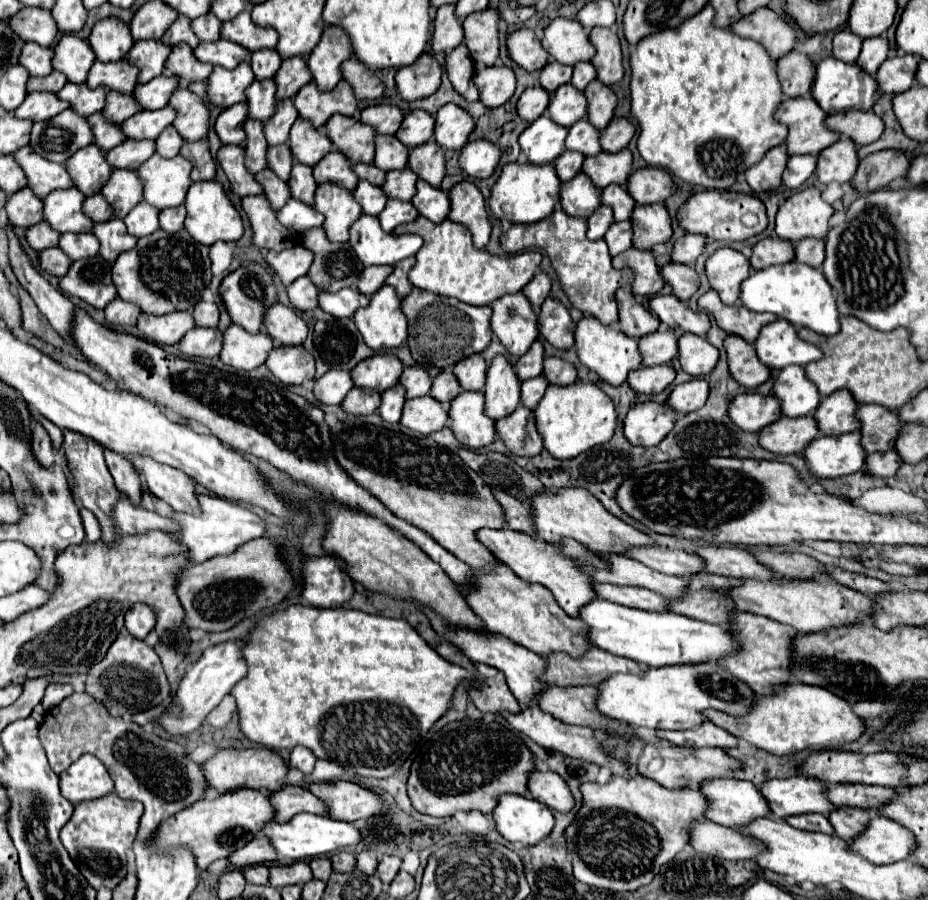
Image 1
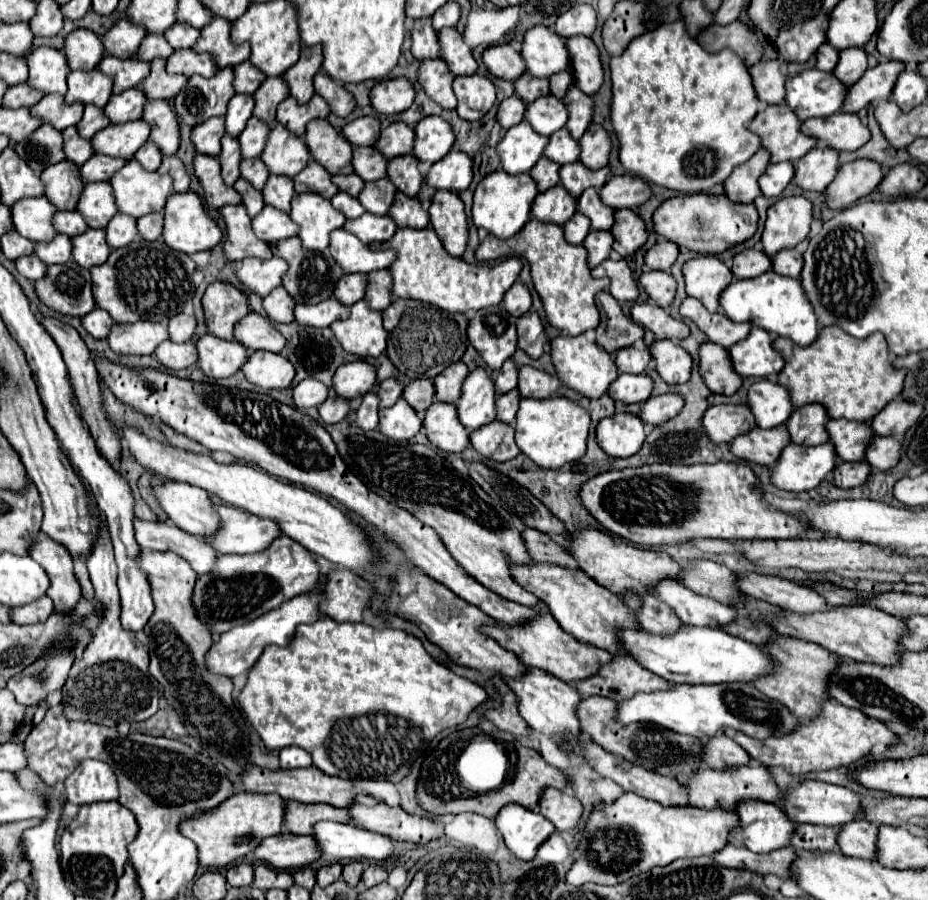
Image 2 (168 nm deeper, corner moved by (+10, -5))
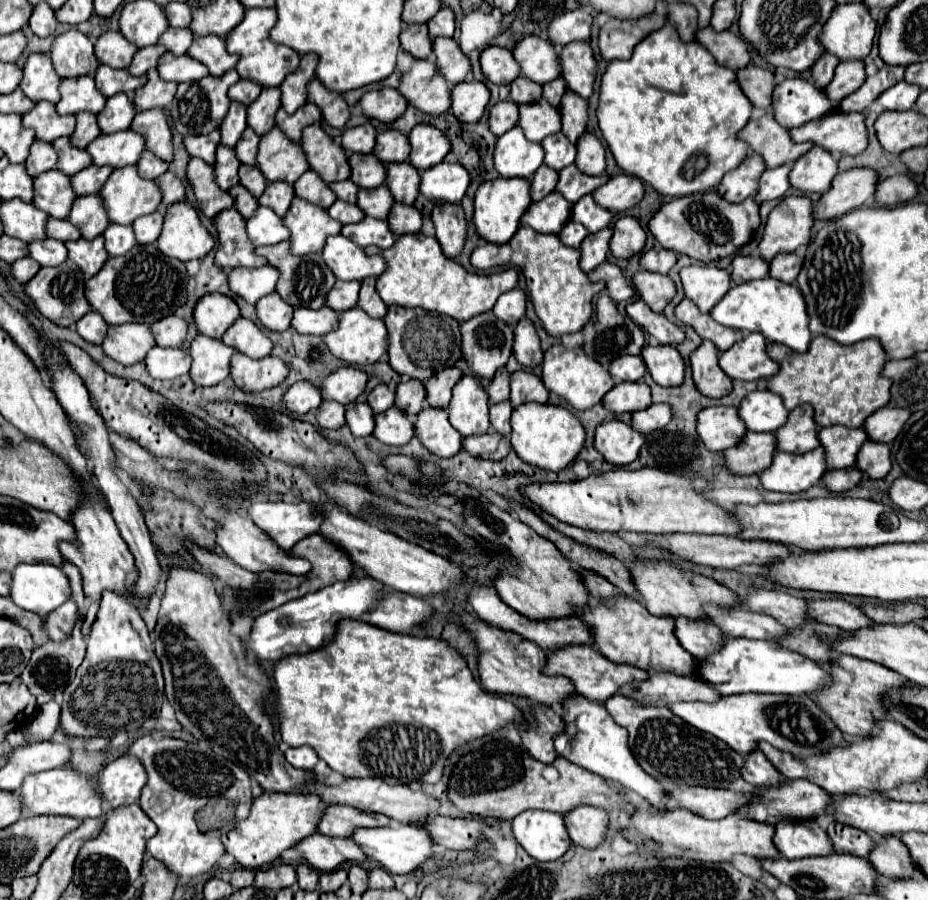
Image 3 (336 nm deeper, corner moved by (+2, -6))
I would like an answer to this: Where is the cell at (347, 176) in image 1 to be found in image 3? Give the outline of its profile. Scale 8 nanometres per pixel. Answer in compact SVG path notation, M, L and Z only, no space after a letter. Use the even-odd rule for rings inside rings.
M307 170L293 184L293 188L295 188L295 196L305 198L305 200L309 200L309 202L313 202L313 204L317 204L321 208L329 208L337 200L337 196L329 188L329 184L325 184L323 178L317 172L313 172L313 170Z

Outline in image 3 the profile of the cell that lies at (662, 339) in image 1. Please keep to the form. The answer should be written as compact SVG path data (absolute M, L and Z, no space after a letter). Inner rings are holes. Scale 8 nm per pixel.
M627 354L627 356L615 358L609 372L613 374L615 380L621 380L621 382L623 382L623 380L633 380L633 382L637 382L637 380L641 380L643 374L647 372L647 366L645 366L645 362L643 362L641 356L631 356L631 354Z

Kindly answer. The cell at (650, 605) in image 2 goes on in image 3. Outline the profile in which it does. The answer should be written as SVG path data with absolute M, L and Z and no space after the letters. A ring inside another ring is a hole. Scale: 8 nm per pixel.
M685 616L675 618L675 636L679 644L695 658L703 658L705 654L709 654L709 650L713 650L713 646L717 646L717 642L721 642L723 638L713 622L691 620Z

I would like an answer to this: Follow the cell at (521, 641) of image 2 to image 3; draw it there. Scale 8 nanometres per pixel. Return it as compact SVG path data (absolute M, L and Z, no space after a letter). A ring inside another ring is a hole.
M569 644L569 646L563 646L563 650L561 648L553 650L551 654L547 654L547 664L545 664L543 672L549 676L557 674L557 676L569 678L579 694L585 694L587 698L593 698L597 702L605 702L609 696L619 692L621 684L625 684L625 682L645 680L645 670L639 670L631 664L609 662L601 652L595 652L593 646L589 646L589 644Z

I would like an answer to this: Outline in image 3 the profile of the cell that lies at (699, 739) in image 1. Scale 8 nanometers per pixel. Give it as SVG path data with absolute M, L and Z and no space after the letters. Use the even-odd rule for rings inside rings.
M753 750L753 752L745 754L743 758L745 758L745 764L741 768L741 776L755 788L781 780L781 774L773 768L773 764L765 758L765 754L761 750Z

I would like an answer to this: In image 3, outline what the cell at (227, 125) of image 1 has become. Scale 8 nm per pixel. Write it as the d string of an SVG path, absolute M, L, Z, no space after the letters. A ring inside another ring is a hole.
M213 130L209 134L201 136L187 136L185 138L185 148L189 156L197 156L209 164L215 164L215 150L221 144L221 134L219 130Z

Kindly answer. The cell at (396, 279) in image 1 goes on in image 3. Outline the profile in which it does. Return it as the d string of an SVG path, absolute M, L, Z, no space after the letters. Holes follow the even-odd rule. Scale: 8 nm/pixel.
M365 278L365 282L361 282L359 306L369 316L375 316L375 318L383 318L387 314L387 304L381 300L381 296L375 290L375 278Z

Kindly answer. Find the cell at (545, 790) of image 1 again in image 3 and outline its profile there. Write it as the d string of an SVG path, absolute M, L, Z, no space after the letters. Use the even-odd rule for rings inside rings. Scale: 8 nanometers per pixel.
M577 806L563 814L571 840L583 848L597 848L607 830L607 812L595 806Z

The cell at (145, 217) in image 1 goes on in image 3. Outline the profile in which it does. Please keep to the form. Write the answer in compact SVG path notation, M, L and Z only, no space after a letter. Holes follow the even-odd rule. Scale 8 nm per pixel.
M111 224L105 232L105 248L109 256L121 256L127 254L135 244L135 232L133 226L121 226L121 224Z

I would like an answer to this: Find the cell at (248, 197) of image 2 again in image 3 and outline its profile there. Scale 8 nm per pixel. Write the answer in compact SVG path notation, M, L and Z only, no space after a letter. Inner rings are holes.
M241 184L233 186L229 190L229 194L235 198L235 208L241 212L241 216L245 220L251 218L255 214L255 210L259 208L259 200L253 194L249 194L249 190L245 190L245 186L241 186Z

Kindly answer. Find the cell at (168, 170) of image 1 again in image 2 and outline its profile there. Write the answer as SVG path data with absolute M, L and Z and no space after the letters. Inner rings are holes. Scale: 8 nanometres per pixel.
M129 159L125 167L109 179L109 183L113 187L119 213L131 215L135 219L153 211L161 211L173 191L173 179L169 175L145 171L137 159Z

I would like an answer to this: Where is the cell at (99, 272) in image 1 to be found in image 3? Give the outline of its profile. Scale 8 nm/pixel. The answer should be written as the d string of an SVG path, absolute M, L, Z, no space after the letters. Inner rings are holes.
M69 260L55 268L41 268L39 274L29 284L25 284L25 292L35 302L37 310L59 326L73 326L79 318L83 318L87 312L91 312L91 304L85 298L83 272L77 270L77 266Z

